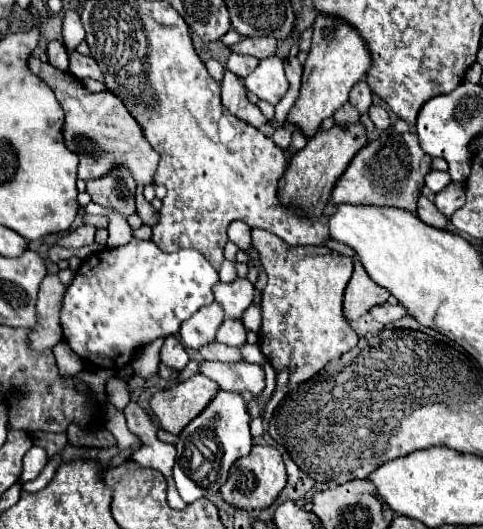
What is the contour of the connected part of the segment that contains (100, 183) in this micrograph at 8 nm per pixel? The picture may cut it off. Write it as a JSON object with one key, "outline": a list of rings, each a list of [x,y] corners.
{"outline":[[[116,166],[110,170],[110,174],[94,178],[86,184],[86,192],[92,196],[92,202],[114,208],[122,216],[130,216],[136,212],[134,190],[136,180],[126,166]]]}

